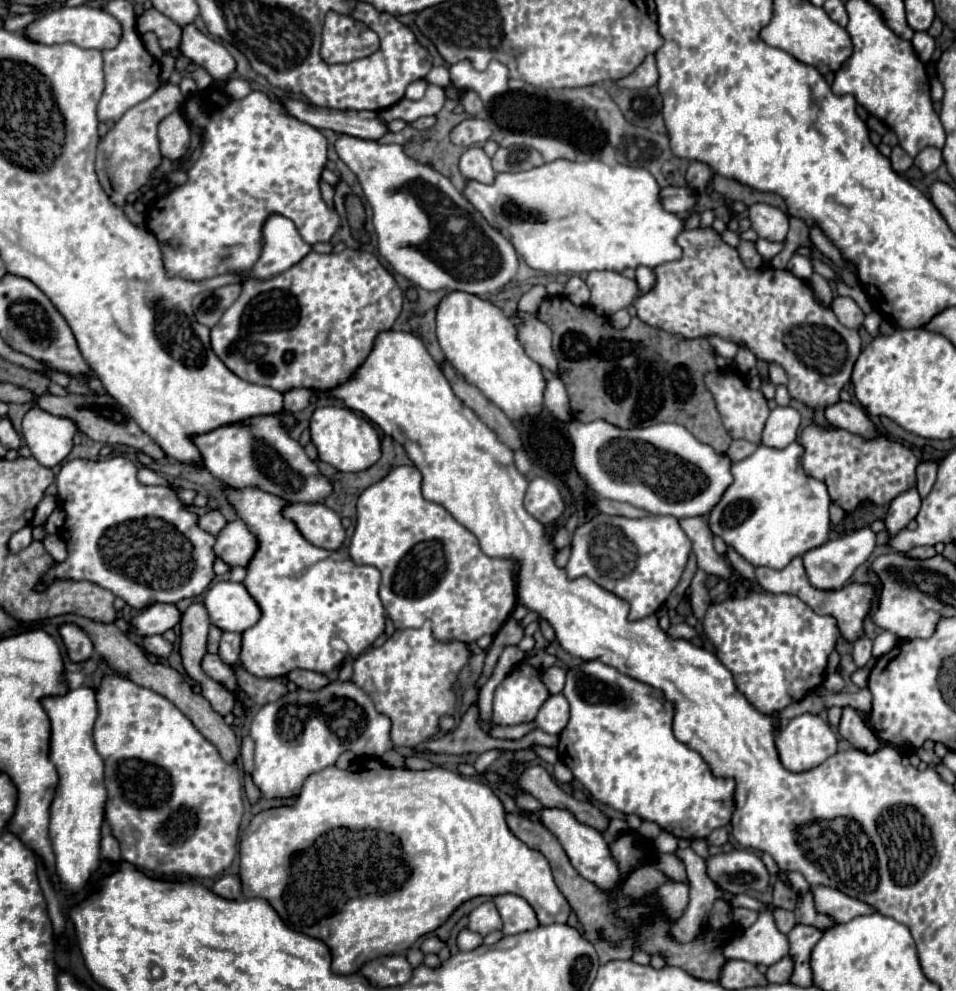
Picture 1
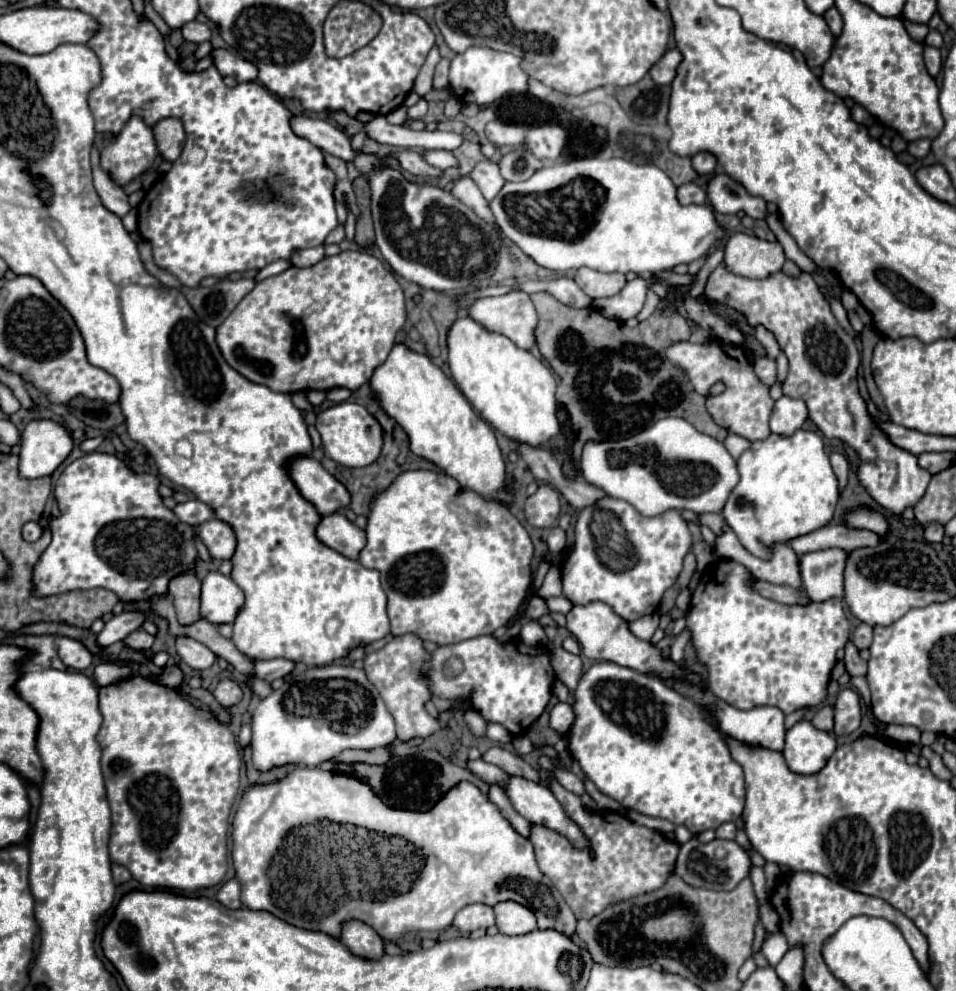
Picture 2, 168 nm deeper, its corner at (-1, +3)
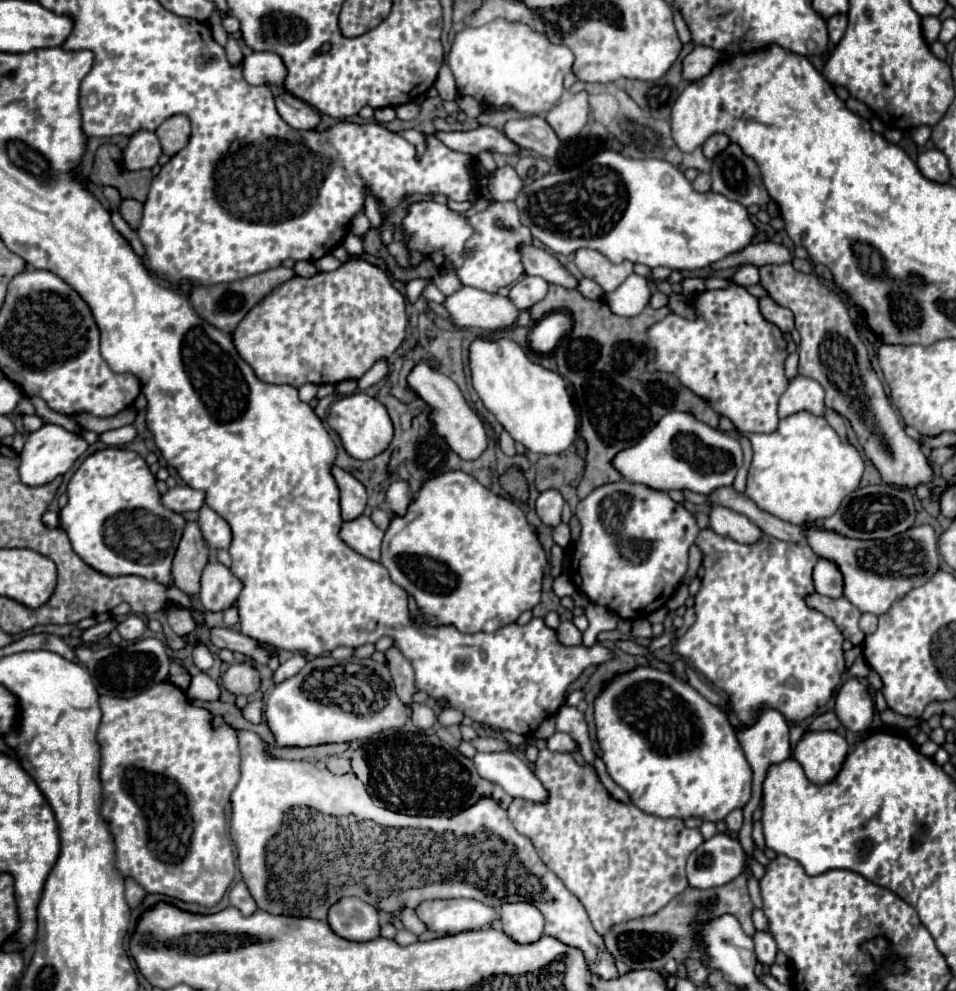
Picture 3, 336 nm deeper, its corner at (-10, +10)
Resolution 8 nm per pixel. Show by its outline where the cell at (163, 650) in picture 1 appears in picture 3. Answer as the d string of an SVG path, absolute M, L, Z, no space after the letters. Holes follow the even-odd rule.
M129 613L125 619L121 619L121 621L117 623L117 633L119 633L123 639L127 639L127 641L139 639L139 637L143 635L143 631L145 631L143 619L137 617L137 615L133 615L133 613Z

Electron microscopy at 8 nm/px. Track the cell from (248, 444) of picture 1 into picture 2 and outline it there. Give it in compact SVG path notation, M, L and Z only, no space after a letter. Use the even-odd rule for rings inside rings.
M294 456L288 460L286 470L298 492L308 502L312 502L322 516L348 506L348 490L340 482L336 482L336 478L328 474L314 458Z

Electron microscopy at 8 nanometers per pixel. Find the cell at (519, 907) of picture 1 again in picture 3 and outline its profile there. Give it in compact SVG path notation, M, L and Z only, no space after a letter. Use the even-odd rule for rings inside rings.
M505 903L499 909L503 933L515 943L535 943L543 935L543 915L531 903Z

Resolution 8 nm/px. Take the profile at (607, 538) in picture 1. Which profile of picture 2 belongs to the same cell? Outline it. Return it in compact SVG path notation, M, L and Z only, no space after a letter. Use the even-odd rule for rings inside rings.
M602 498L596 504L584 508L576 520L576 542L562 568L562 594L574 604L588 604L594 600L606 602L618 616L634 622L650 614L660 604L664 592L676 582L690 544L692 536L688 532L688 524L678 510L668 510L660 516L648 518L624 500Z

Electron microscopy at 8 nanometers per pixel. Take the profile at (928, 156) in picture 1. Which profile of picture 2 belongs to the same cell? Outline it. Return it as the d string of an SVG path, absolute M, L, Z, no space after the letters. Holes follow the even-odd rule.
M928 138L916 140L916 142L910 142L910 144L908 144L908 152L910 152L912 156L916 156L916 158L924 158L924 156L930 152L930 146L932 146L932 142L930 142Z

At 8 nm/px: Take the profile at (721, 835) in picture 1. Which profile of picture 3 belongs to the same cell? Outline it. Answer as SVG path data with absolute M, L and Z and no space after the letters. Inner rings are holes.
M735 809L731 811L727 817L725 817L725 823L727 823L727 831L739 831L741 825L743 825L743 811L741 809Z

